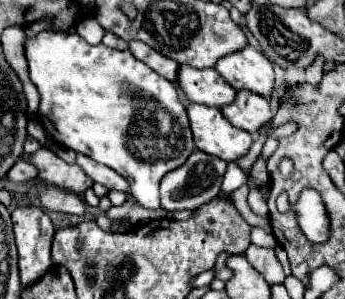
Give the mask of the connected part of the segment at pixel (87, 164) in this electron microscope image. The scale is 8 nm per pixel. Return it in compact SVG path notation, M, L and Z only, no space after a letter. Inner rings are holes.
M77 154L75 162L81 166L83 172L87 172L93 178L93 182L99 182L99 184L103 184L109 190L113 190L113 188L115 190L121 190L121 192L127 192L129 190L125 178L117 176L117 172L113 172L111 168L105 168L103 164L97 164L95 160L89 160L89 156Z

